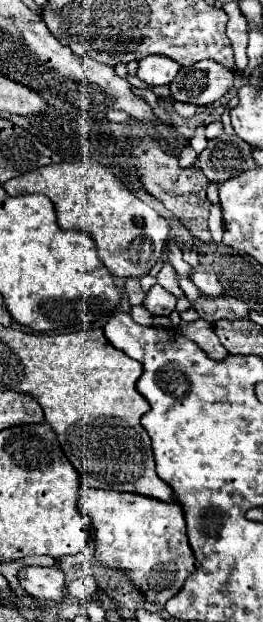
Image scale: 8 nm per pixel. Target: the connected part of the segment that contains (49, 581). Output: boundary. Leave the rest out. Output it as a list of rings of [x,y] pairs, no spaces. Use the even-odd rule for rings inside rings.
[[[27,567],[19,571],[19,581],[25,591],[39,599],[63,601],[67,595],[67,579],[59,567]]]

